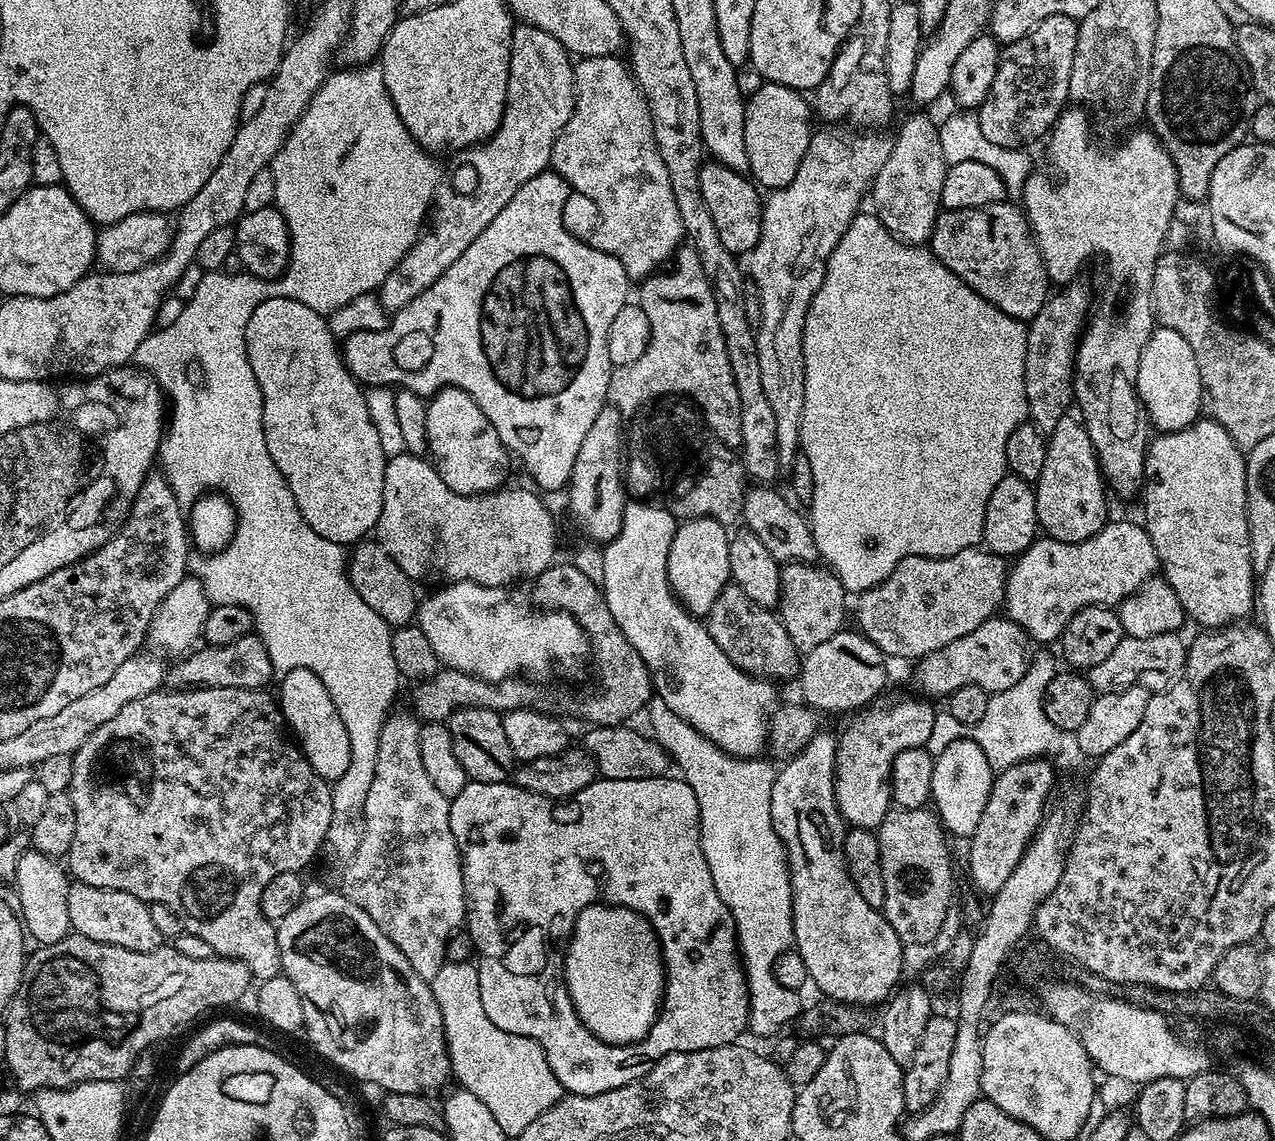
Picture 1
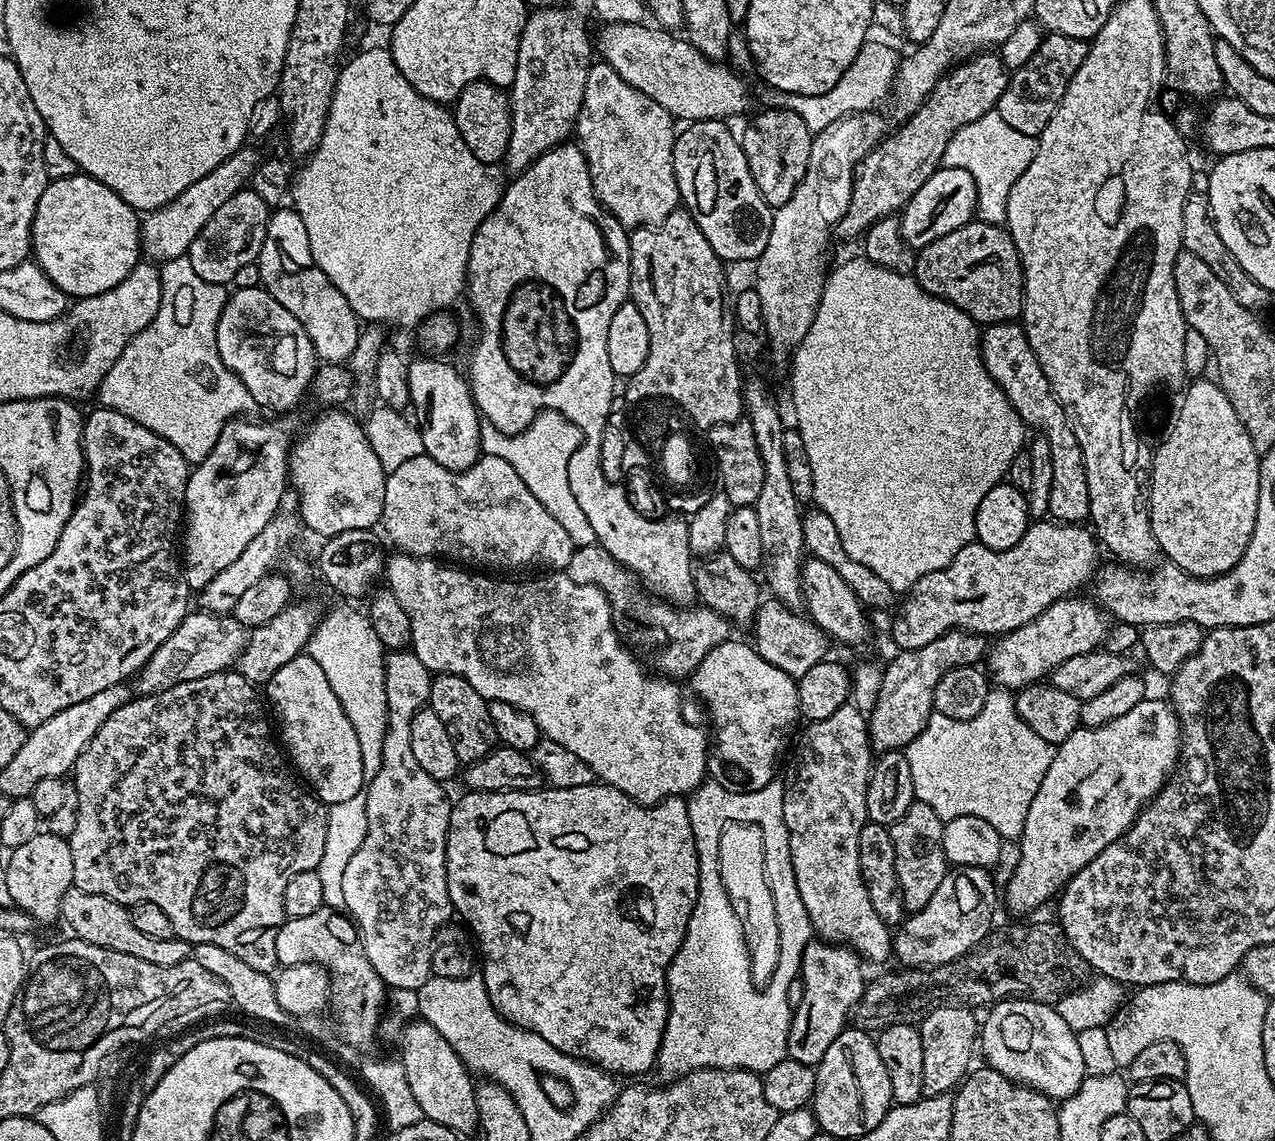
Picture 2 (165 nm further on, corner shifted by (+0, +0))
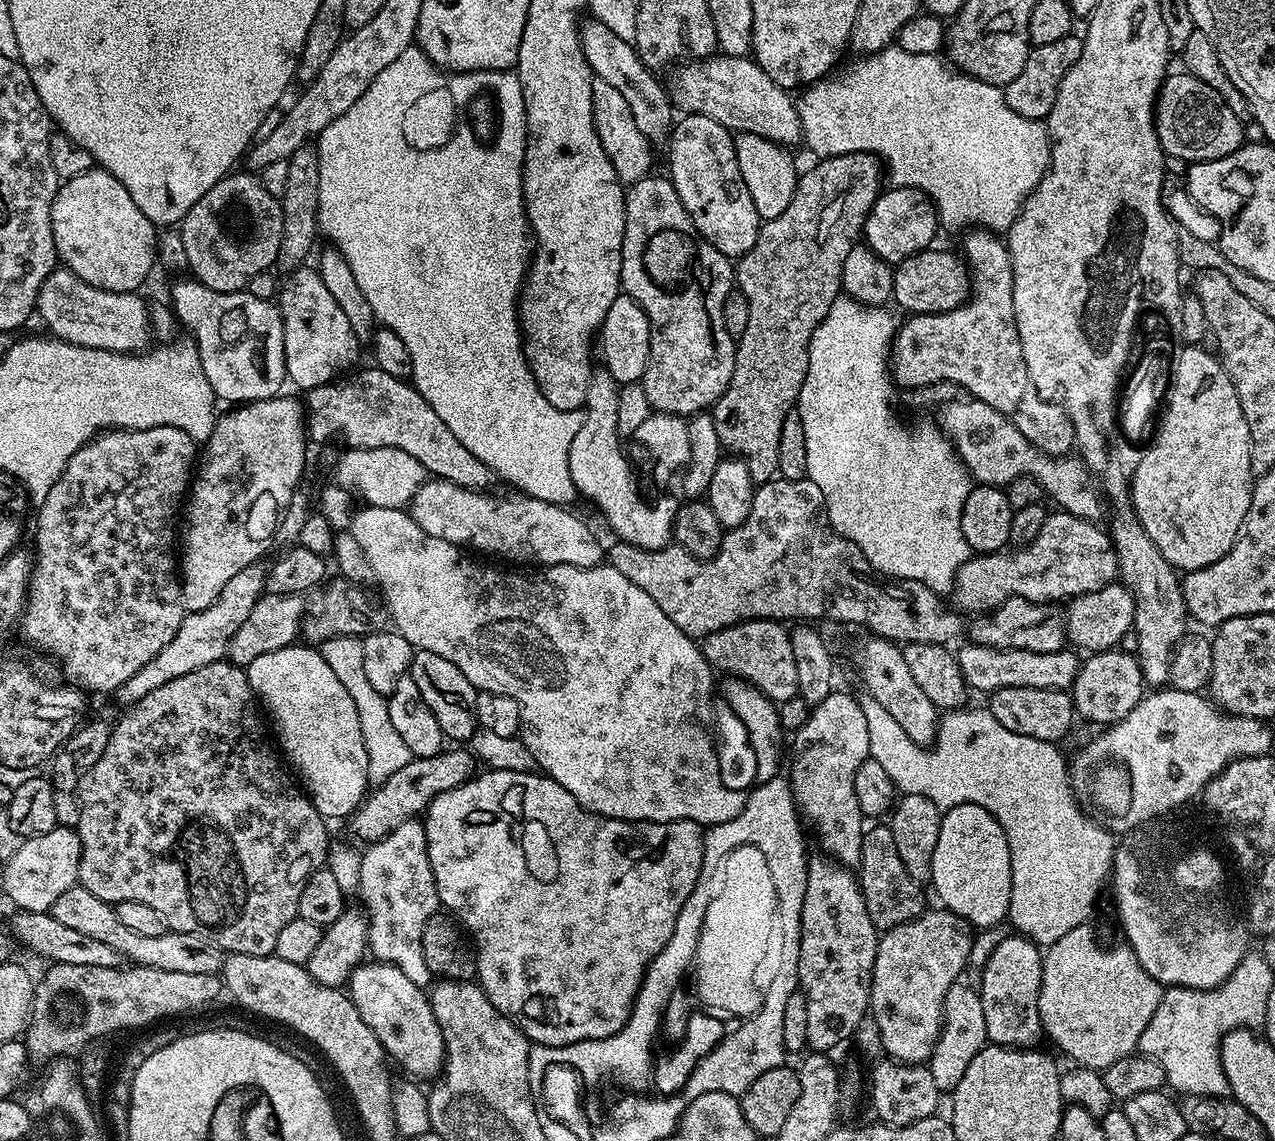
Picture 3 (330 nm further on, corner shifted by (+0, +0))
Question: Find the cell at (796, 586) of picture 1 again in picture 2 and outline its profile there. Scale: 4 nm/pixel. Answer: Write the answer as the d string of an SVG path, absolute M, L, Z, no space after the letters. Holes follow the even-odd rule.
M775 598L765 599L761 603L750 631L750 640L756 652L762 654L762 658L766 658L770 666L778 666L778 670L794 678L804 676L810 666L818 666L818 662L822 662L829 655L829 636L807 615L801 614L795 608L787 608L781 600Z

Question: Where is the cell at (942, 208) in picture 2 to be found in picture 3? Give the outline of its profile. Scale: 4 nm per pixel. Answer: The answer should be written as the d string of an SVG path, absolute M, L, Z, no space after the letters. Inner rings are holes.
M892 186L889 190L881 191L876 197L874 206L870 210L870 214L864 219L864 231L862 233L863 243L874 250L874 254L878 254L878 258L882 258L893 266L900 264L906 258L910 258L914 254L923 252L933 247L936 236L936 219L938 213L935 204L924 192L921 192L916 186Z

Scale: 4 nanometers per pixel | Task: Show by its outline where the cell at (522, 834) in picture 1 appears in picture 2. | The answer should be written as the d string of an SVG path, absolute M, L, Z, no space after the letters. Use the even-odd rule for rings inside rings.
M593 782L586 786L570 786L569 788L553 788L545 786L534 792L473 792L463 793L465 796L460 801L452 804L452 813L448 819L448 849L446 850L446 882L448 893L452 903L453 913L466 925L469 933L474 937L478 945L479 955L482 957L482 975L484 985L488 991L490 1002L498 1010L498 1014L511 1024L517 1024L520 1028L529 1028L534 1034L546 1038L554 1050L562 1050L562 1054L573 1056L576 1060L586 1060L606 1072L624 1076L636 1076L639 1072L653 1071L660 1054L660 1039L664 1037L664 1027L668 1021L668 981L666 973L676 956L676 951L682 946L684 935L688 929L688 920L692 917L692 911L696 905L696 899L700 897L700 859L696 849L696 835L690 826L690 814L688 813L688 801L683 796L667 796L656 804L643 805L631 800L622 790L603 782Z

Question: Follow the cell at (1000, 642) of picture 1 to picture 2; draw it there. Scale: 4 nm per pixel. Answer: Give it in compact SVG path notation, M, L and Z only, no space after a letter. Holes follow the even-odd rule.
M1065 598L1055 600L1038 618L1014 630L995 637L986 653L987 675L993 685L1019 690L1030 684L1039 684L1051 677L1052 671L1062 662L1077 654L1097 651L1110 632L1110 620L1099 604L1088 600Z

